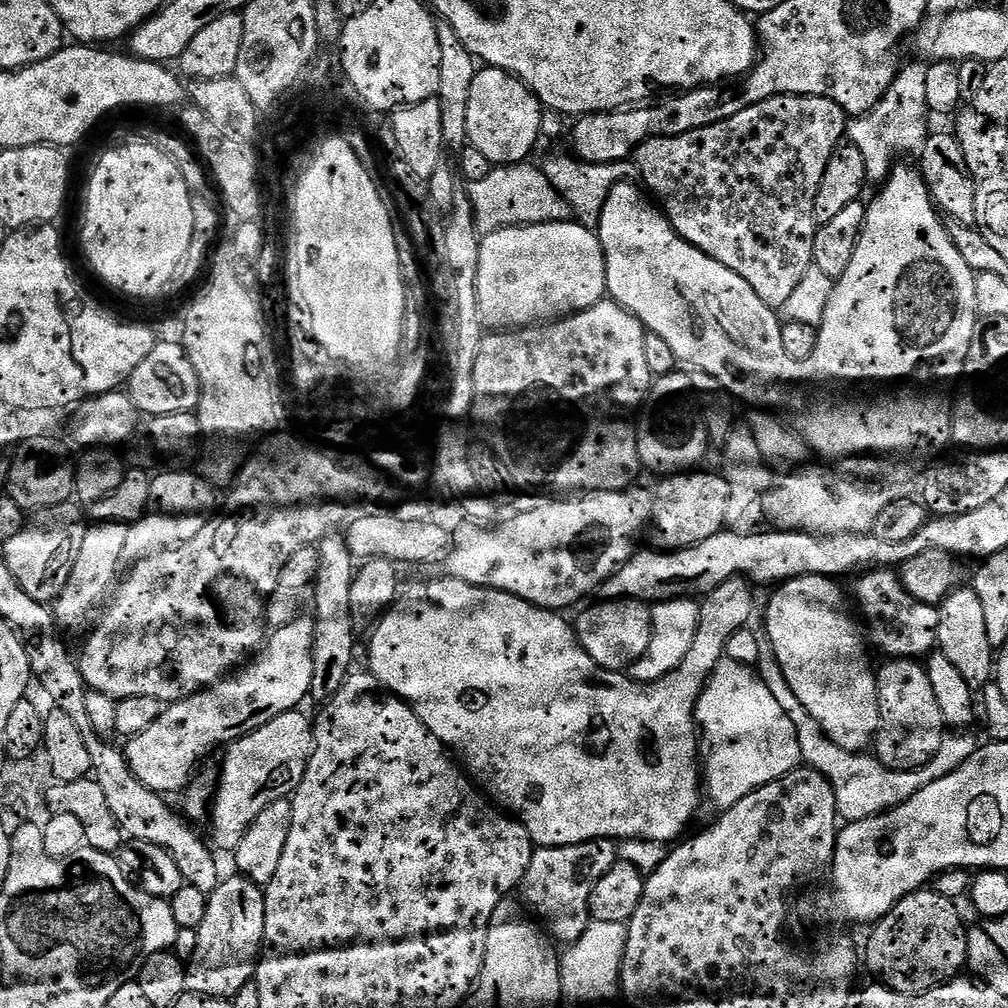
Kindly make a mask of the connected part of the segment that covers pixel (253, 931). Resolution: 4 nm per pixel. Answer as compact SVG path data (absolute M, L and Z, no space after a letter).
M232 874L229 880L221 879L209 895L206 918L202 918L202 926L196 929L198 946L186 964L187 991L194 996L231 998L242 986L253 983L264 946L265 926L264 888L239 874Z

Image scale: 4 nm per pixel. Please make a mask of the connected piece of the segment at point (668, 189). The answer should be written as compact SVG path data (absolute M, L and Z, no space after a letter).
M771 96L757 104L746 106L746 110L730 118L695 128L686 134L650 136L646 142L637 146L634 153L634 168L638 176L640 172L641 178L644 179L643 187L655 197L664 215L683 240L690 242L710 258L722 262L722 266L734 270L734 274L746 278L746 282L754 286L754 294L758 294L762 302L766 302L773 310L780 310L783 309L786 298L790 298L790 293L802 280L802 274L813 267L814 238L818 227L816 223L818 186L822 182L822 174L826 174L826 162L830 162L830 154L834 154L834 150L845 139L848 122L849 117L842 110L842 106L838 106L838 102L834 102L829 96Z

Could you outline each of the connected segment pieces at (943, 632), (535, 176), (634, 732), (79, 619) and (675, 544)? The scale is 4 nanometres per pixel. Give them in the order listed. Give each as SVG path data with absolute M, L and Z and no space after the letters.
M970 586L955 588L938 607L938 651L954 662L954 667L962 674L962 678L966 678L970 687L982 689L994 676L994 649L986 634L986 614L978 594L974 594Z
M523 164L496 166L482 182L467 185L468 197L474 210L476 229L482 234L497 232L499 228L512 228L515 224L549 224L554 220L566 220L572 216L570 206L550 186L543 167Z
M443 578L428 584L424 588L424 600L416 600L405 608L393 607L380 617L378 623L371 629L372 637L368 640L367 671L382 687L399 696L412 705L414 714L431 732L439 738L449 753L458 757L459 763L466 769L467 775L501 809L507 810L513 817L519 819L530 834L533 845L542 848L554 846L570 846L591 840L656 840L665 846L679 841L685 835L688 823L696 816L702 800L702 768L698 761L702 752L698 747L698 725L696 723L696 703L712 676L712 671L725 659L730 638L739 628L749 623L752 611L756 608L756 600L752 597L753 585L743 578L730 582L722 582L718 590L703 597L700 604L697 634L688 655L673 671L660 680L652 683L640 683L624 672L608 672L600 668L586 654L576 636L576 629L571 623L563 620L561 613L547 608L536 608L525 600L519 600L505 592L493 588L470 586L461 580Z
M96 522L89 527L86 539L82 542L82 554L78 554L78 562L74 562L74 570L70 570L70 578L62 594L54 601L55 620L61 629L76 628L79 624L86 623L88 615L100 603L103 605L109 599L117 583L116 575L120 572L120 564L125 563L126 542L129 538L130 527L127 524Z
M684 470L669 475L654 491L654 528L656 524L657 549L677 552L714 538L714 534L725 531L724 524L730 517L730 486L723 475L712 472Z

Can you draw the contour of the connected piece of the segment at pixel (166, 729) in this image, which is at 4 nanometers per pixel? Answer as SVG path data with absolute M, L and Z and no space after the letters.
M301 614L290 626L275 629L267 637L266 643L260 651L255 653L239 670L233 671L224 679L213 684L210 688L203 688L193 696L185 696L183 700L169 703L155 722L146 726L142 734L131 737L128 745L123 745L122 751L130 770L150 790L161 794L168 792L183 793L190 783L192 771L200 764L200 759L211 750L215 744L227 746L234 740L240 739L248 733L266 726L274 718L287 712L295 712L301 707L300 703L309 699L314 678L312 663L312 643L314 642L314 620L311 615Z

